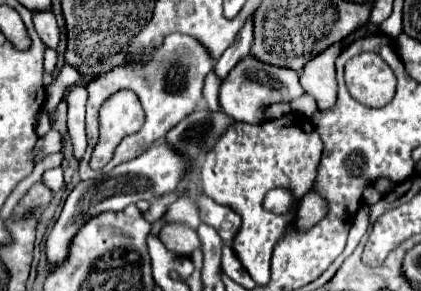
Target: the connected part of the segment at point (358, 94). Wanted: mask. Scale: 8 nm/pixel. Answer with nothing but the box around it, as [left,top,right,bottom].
[345,52,395,107]

